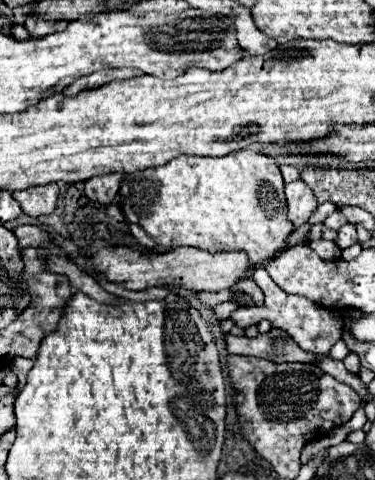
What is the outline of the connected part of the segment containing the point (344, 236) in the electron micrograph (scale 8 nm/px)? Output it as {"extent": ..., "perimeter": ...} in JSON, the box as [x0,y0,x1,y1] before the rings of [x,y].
{"extent":[336,223,358,249],"perimeter":[[[346,223],[340,231],[338,231],[338,239],[336,239],[336,245],[340,249],[346,249],[350,245],[358,243],[358,235],[356,235],[356,227],[352,223]]]}

